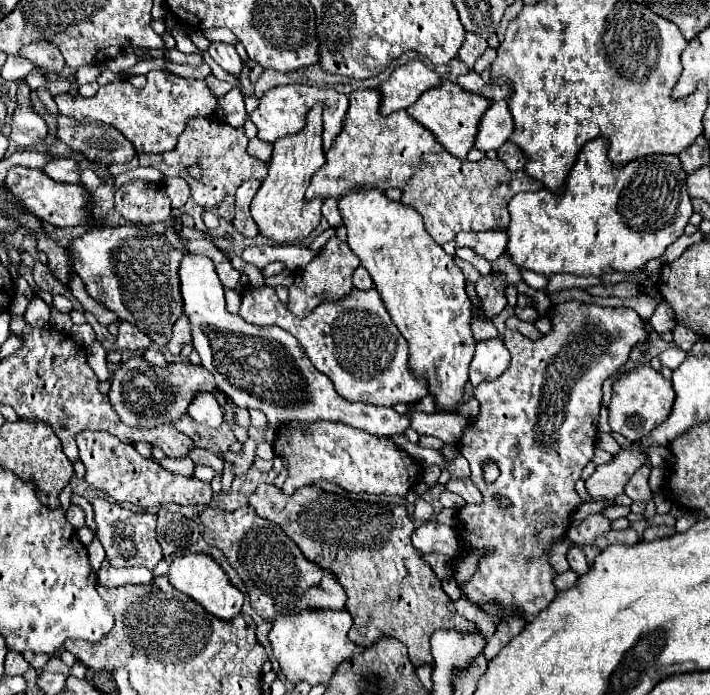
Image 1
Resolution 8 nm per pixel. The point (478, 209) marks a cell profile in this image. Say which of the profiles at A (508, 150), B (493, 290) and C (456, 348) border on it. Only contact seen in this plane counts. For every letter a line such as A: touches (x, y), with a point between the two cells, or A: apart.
A: touches (507, 167)
B: apart
C: touches (422, 221)

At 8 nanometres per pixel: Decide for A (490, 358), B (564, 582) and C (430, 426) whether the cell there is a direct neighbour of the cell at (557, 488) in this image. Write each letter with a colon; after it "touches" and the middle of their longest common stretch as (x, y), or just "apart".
A: touches (503, 371)
B: touches (554, 584)
C: touches (462, 434)

